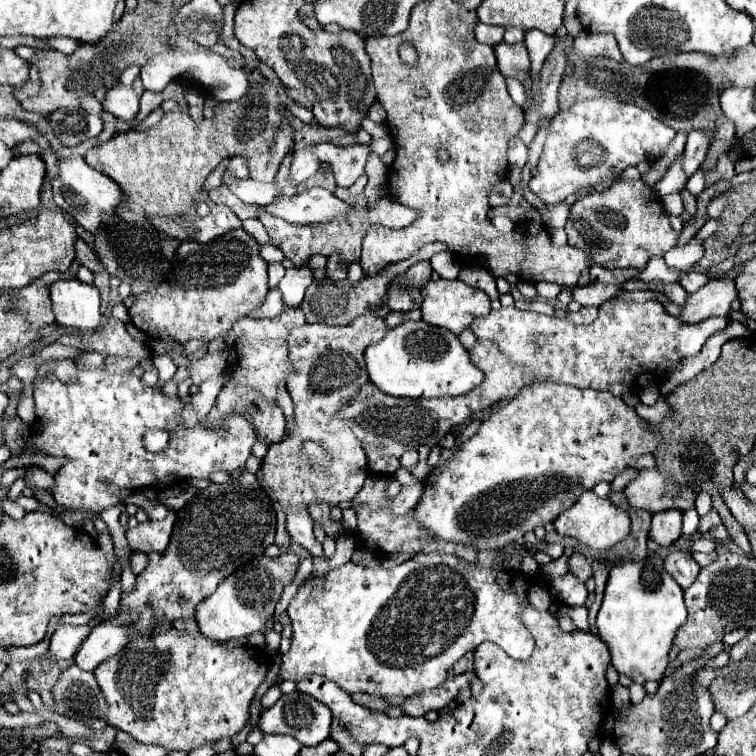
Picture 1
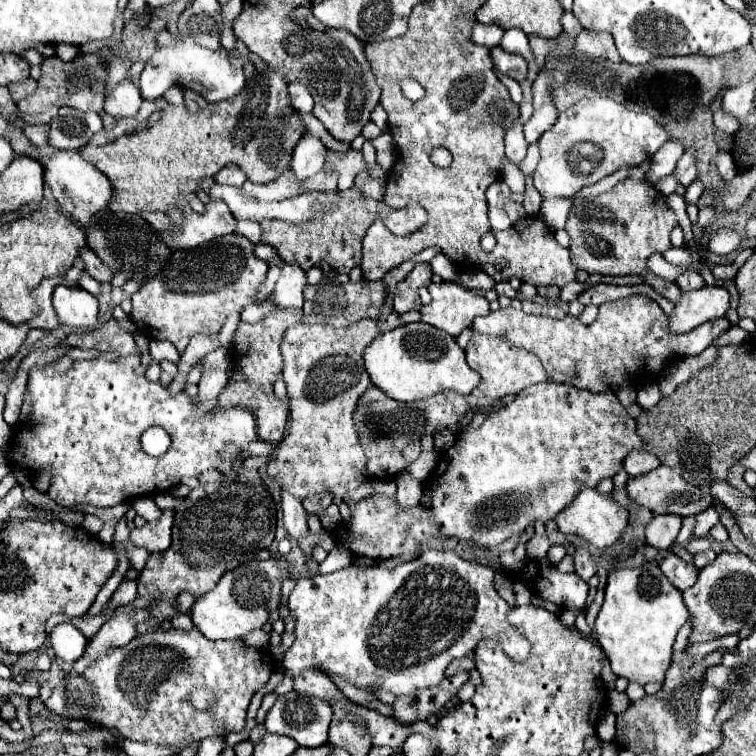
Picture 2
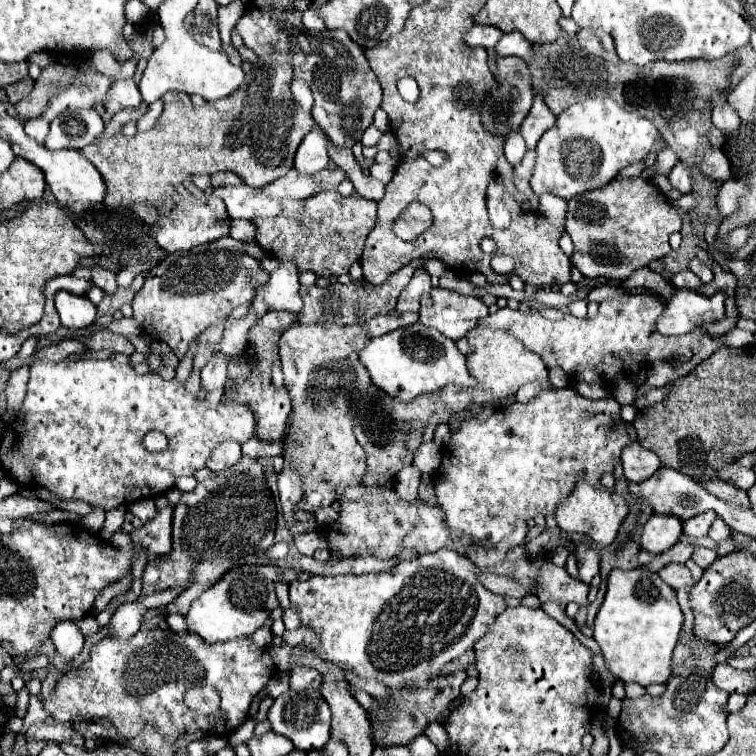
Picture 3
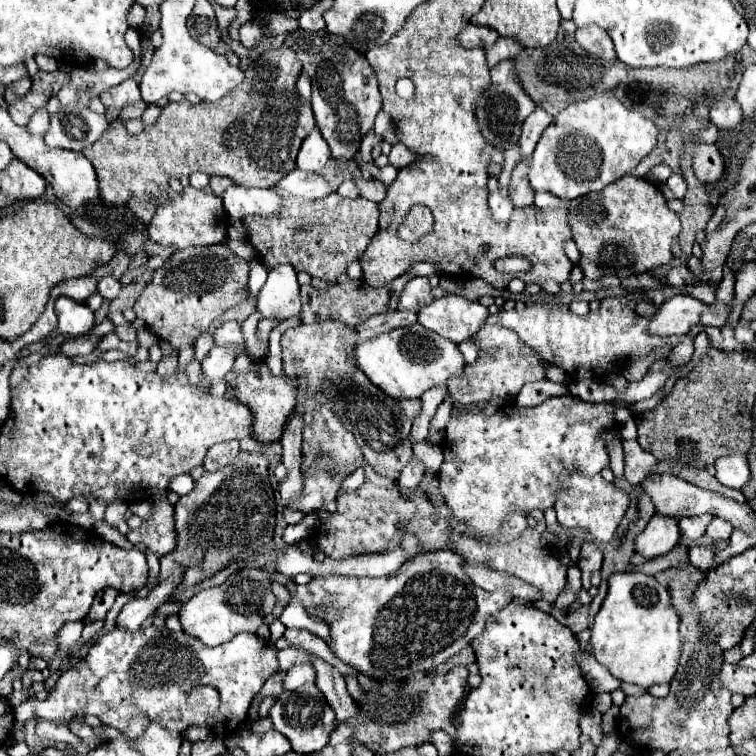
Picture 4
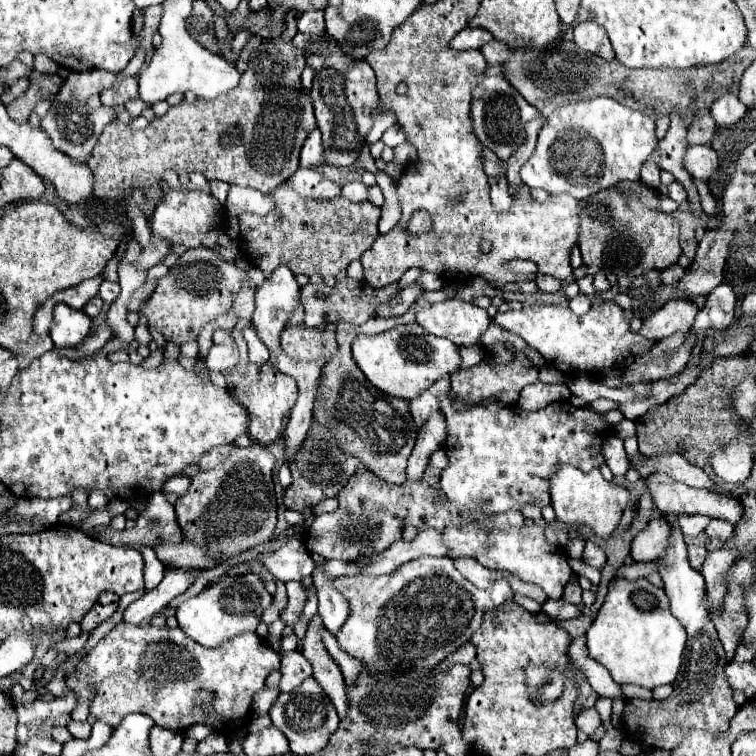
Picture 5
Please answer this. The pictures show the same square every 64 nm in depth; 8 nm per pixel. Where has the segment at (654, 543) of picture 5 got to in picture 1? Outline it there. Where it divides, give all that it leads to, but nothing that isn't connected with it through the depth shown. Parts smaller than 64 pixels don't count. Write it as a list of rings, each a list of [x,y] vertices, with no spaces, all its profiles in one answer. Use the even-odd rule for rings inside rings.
[[[668,510],[652,516],[652,528],[648,534],[650,534],[650,540],[668,548],[680,538],[680,530],[682,530],[682,512]]]

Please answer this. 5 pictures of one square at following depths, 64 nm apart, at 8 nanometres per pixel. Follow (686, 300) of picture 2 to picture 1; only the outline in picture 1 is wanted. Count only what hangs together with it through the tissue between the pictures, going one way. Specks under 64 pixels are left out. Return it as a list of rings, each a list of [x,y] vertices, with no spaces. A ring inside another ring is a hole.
[[[720,278],[710,280],[698,292],[688,294],[686,304],[680,308],[680,322],[682,324],[698,324],[712,316],[728,316],[730,304],[736,298],[734,280]]]

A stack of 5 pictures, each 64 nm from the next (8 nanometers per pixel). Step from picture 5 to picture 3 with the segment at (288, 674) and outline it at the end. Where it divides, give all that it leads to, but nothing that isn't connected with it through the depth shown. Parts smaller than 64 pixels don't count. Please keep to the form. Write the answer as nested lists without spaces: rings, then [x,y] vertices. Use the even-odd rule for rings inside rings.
[[[300,666],[300,668],[294,668],[290,672],[290,690],[306,690],[312,686],[312,682],[318,678],[318,670],[314,668],[308,668],[308,666]]]

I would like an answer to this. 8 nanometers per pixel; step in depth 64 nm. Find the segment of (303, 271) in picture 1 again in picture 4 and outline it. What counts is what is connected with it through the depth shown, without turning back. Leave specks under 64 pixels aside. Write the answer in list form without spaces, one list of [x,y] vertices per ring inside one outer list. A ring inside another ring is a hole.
[[[280,264],[268,272],[268,280],[258,292],[258,314],[260,320],[282,320],[300,314],[296,272],[290,264]]]

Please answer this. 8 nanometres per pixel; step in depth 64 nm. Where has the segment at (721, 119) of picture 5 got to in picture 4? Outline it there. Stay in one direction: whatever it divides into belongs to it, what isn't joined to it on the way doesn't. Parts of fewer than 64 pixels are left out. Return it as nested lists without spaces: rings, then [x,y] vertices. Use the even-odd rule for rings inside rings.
[[[722,98],[722,100],[718,100],[718,102],[710,108],[710,120],[712,120],[720,130],[734,128],[734,126],[740,124],[740,120],[742,120],[740,104],[736,104],[734,98]]]

